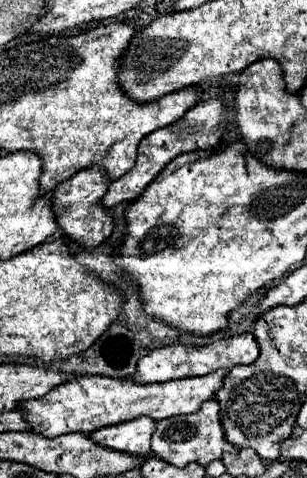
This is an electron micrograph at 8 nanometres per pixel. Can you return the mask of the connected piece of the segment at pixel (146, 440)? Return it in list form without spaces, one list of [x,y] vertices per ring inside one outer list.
[[[138,417],[120,425],[112,425],[108,429],[98,429],[96,433],[90,433],[90,437],[92,441],[96,441],[96,445],[102,445],[106,449],[136,457],[148,457],[152,453],[150,437],[156,429],[154,423],[156,421],[150,417]]]

